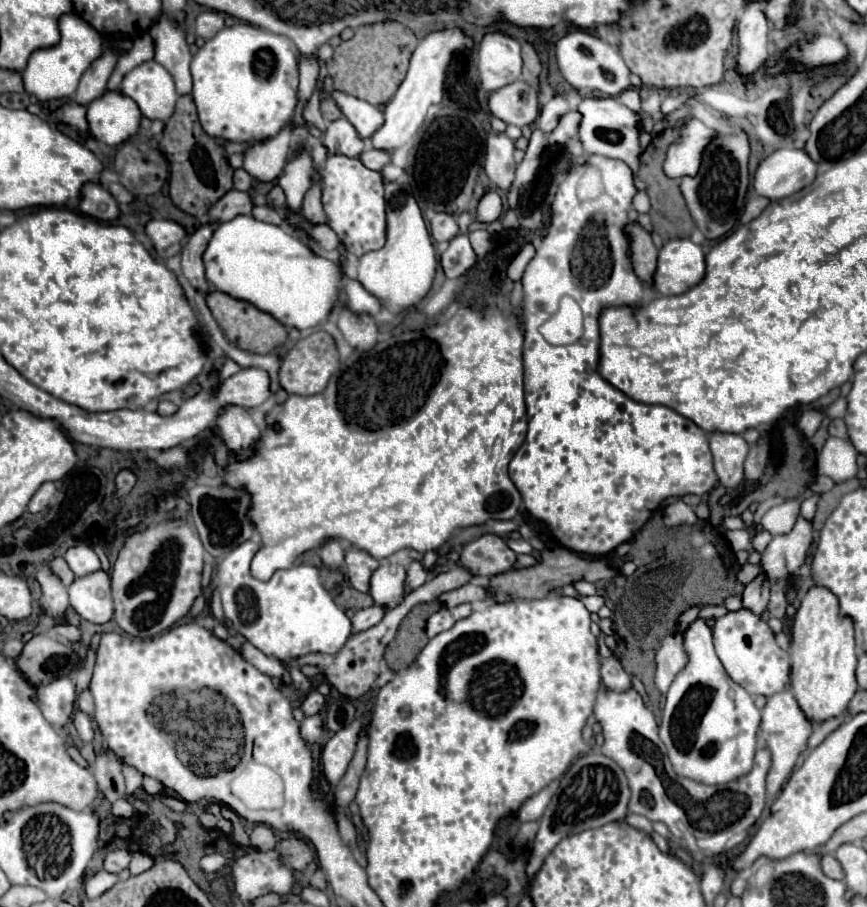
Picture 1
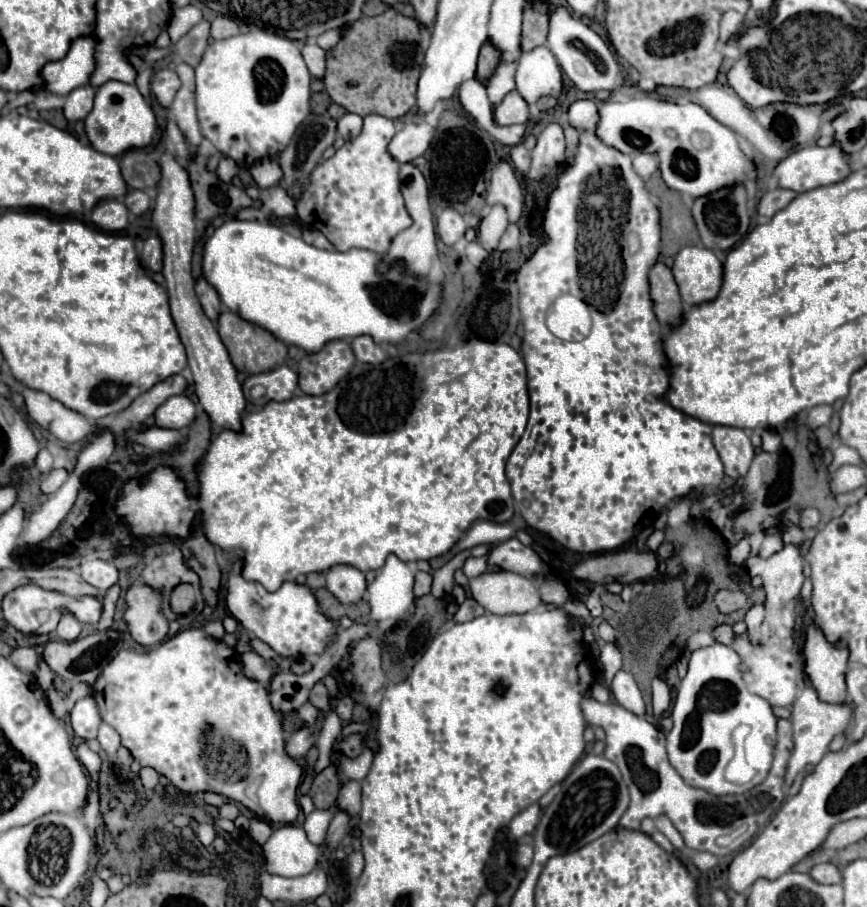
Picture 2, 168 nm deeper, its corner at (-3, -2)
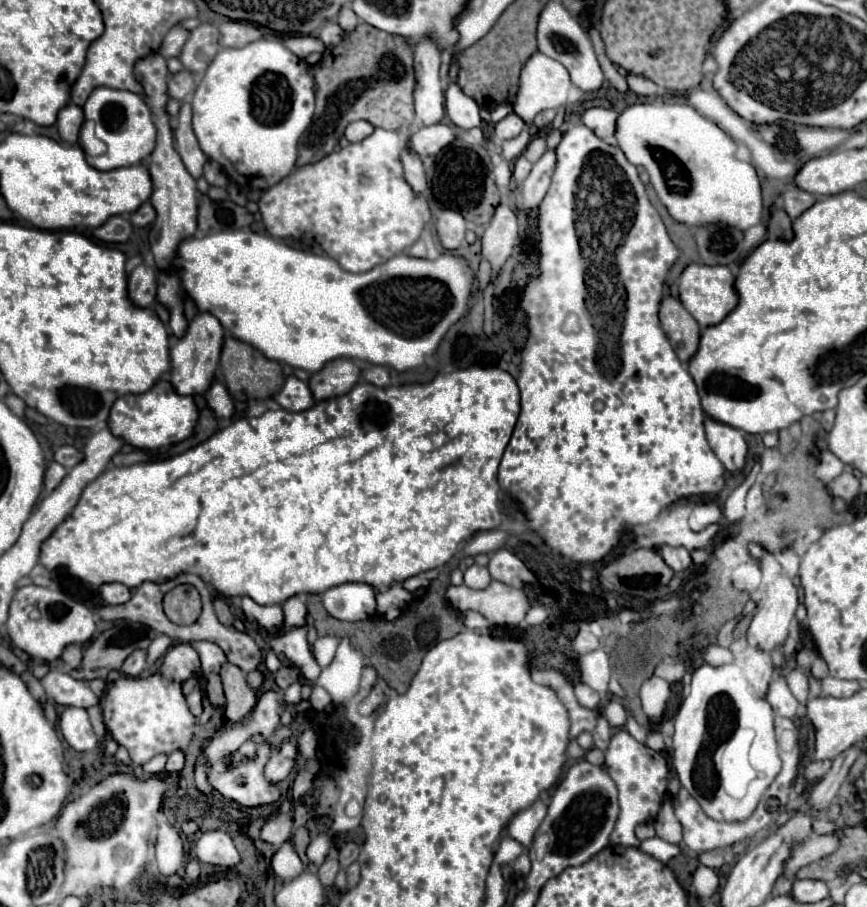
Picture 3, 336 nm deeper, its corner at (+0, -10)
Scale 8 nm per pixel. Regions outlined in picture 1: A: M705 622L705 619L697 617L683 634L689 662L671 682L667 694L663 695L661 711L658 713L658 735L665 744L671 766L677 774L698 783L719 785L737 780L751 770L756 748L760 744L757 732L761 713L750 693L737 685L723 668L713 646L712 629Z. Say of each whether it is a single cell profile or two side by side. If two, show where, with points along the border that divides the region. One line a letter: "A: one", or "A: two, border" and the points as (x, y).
A: one

